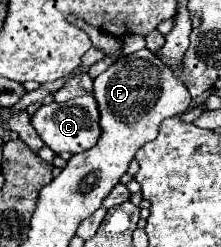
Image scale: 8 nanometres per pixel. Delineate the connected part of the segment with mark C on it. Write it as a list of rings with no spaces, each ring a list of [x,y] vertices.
[[[83,95],[77,99],[69,99],[65,103],[47,103],[37,109],[37,113],[31,117],[33,127],[41,135],[47,147],[51,147],[57,155],[59,153],[81,153],[87,151],[97,143],[101,137],[101,125],[99,125],[99,109],[93,95]]]

